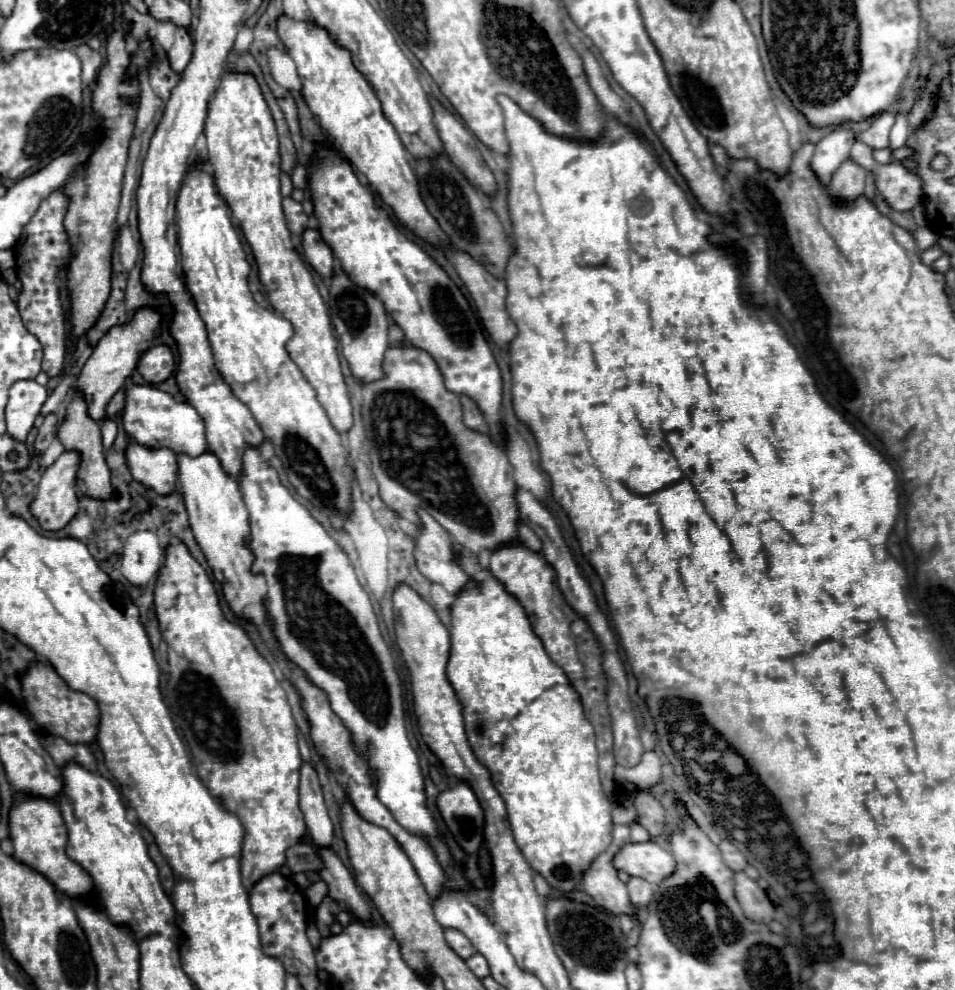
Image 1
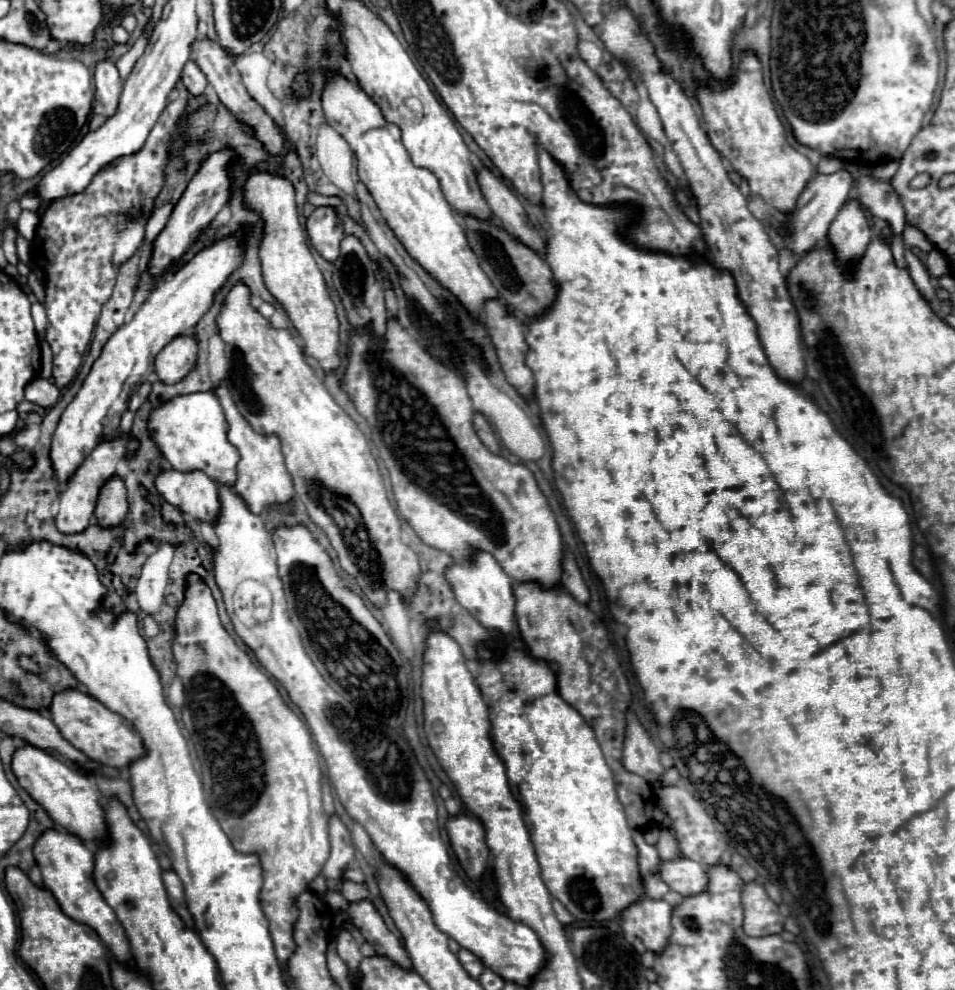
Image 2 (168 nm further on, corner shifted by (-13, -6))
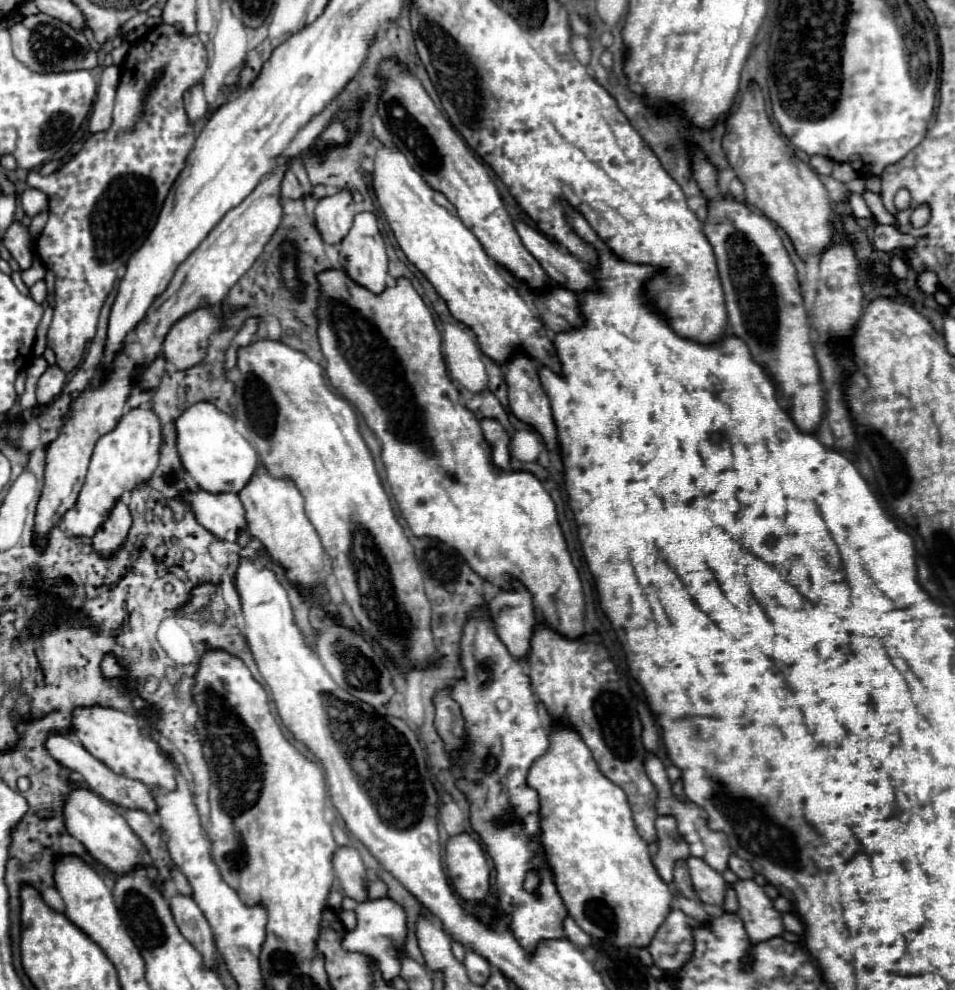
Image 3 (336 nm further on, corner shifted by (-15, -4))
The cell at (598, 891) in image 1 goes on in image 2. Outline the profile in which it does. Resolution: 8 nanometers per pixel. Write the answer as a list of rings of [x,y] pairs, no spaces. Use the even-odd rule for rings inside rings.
[[[641,899],[631,903],[619,915],[619,925],[625,933],[637,935],[649,951],[661,951],[669,939],[671,905],[655,899]]]

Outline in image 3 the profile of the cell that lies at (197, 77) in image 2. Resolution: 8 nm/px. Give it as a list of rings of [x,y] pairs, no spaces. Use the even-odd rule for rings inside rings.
[[[195,85],[185,93],[185,113],[191,125],[195,125],[195,121],[203,119],[207,113],[207,101],[203,95],[203,87]]]

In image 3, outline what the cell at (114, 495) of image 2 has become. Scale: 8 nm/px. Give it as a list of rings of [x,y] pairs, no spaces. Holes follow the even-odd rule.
[[[119,501],[115,505],[115,509],[111,511],[107,523],[101,525],[101,529],[95,533],[93,537],[93,549],[109,559],[115,555],[115,551],[119,551],[123,547],[123,543],[127,541],[127,533],[131,529],[131,513],[129,509]]]

